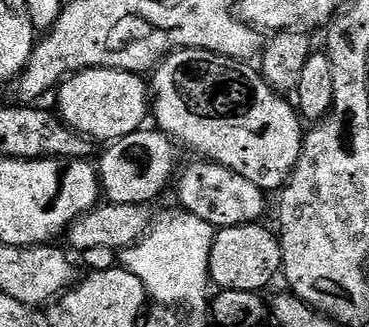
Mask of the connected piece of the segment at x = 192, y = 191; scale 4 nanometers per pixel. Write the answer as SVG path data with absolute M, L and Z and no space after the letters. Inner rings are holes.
M196 160L177 179L179 205L196 217L210 223L216 230L236 225L259 223L266 210L267 193L231 169L215 162Z

